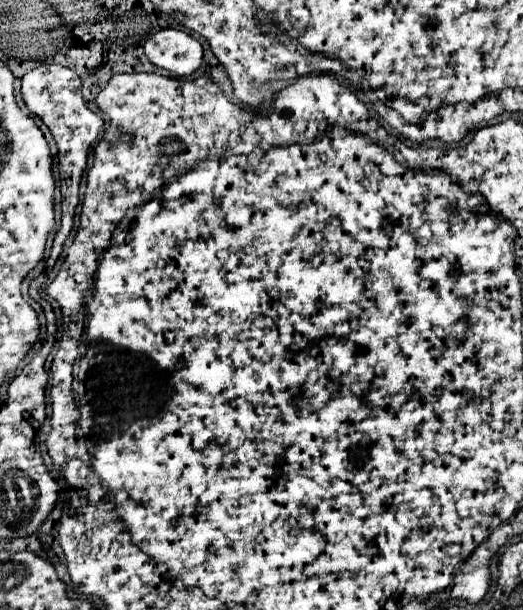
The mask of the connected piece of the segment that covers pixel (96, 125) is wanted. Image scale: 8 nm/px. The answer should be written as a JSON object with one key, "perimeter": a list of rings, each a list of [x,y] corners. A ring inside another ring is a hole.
{"perimeter":[[[41,65],[41,67],[35,67],[31,69],[29,73],[23,75],[21,79],[21,97],[25,101],[25,105],[29,107],[29,111],[33,111],[35,115],[39,115],[39,119],[51,129],[51,135],[59,147],[59,153],[57,153],[57,159],[59,159],[59,175],[61,175],[61,195],[63,195],[63,201],[61,201],[61,209],[63,209],[63,215],[61,215],[61,227],[55,235],[55,241],[53,241],[53,251],[51,251],[51,257],[49,261],[55,261],[61,253],[61,247],[71,231],[71,225],[73,225],[73,213],[75,213],[75,207],[77,207],[77,201],[79,201],[79,183],[81,183],[81,175],[83,175],[83,169],[87,165],[87,153],[89,153],[89,147],[91,143],[97,139],[97,133],[99,129],[103,127],[103,119],[99,115],[95,115],[83,95],[81,95],[81,79],[75,71],[63,67],[63,65]]]}

